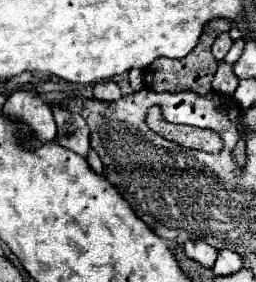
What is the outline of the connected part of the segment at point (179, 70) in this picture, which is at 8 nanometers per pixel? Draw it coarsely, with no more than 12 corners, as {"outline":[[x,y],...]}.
{"outline":[[227,19],[211,21],[183,59],[157,59],[145,71],[153,91],[211,91],[217,61],[211,45]]}

